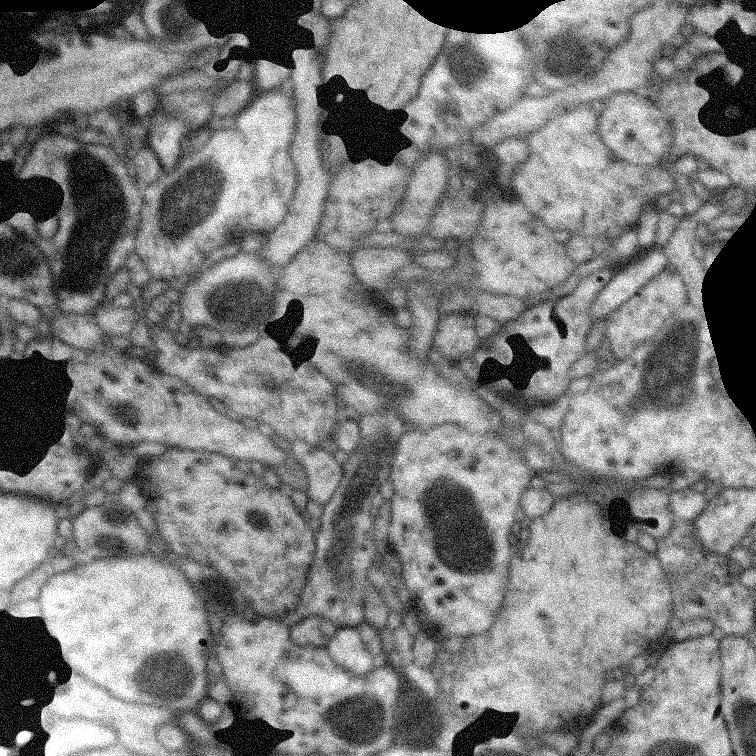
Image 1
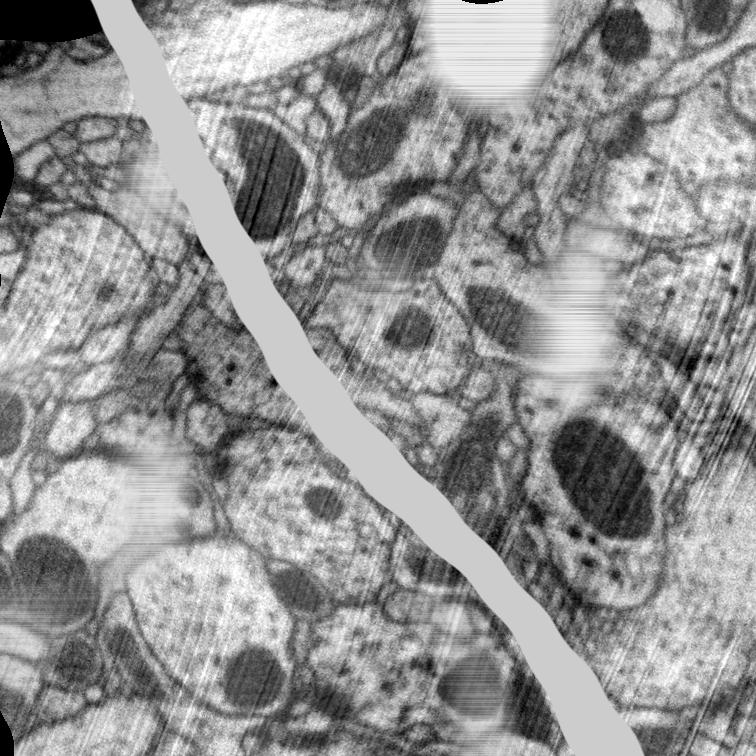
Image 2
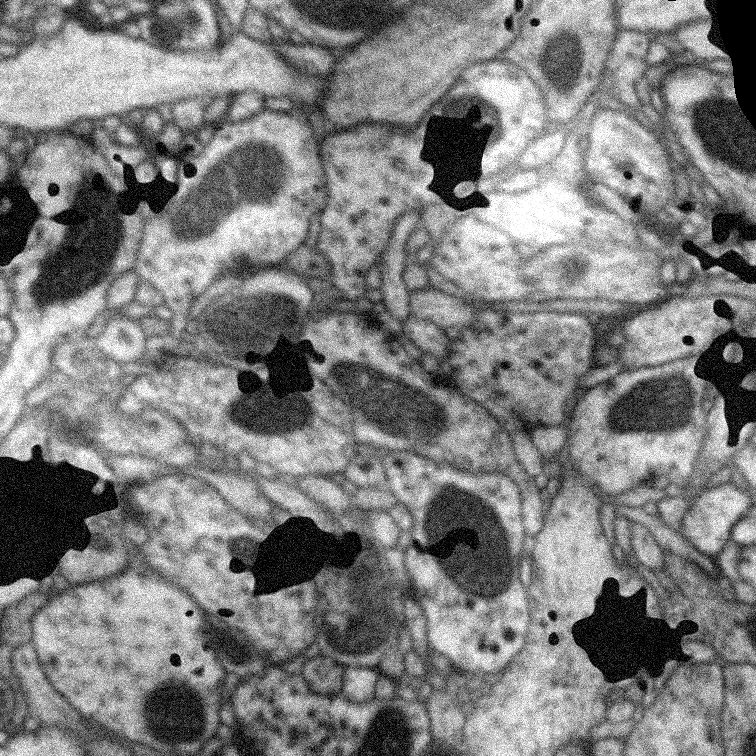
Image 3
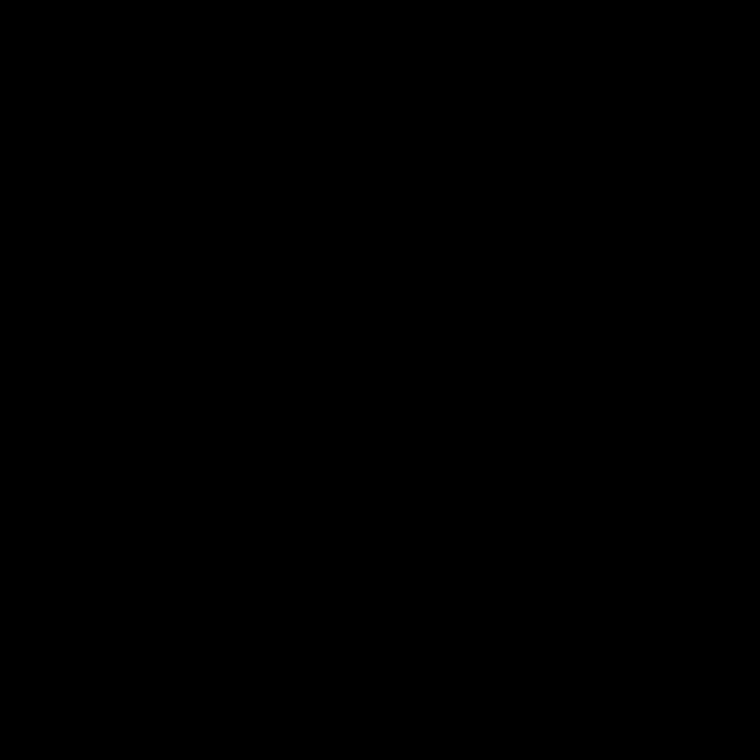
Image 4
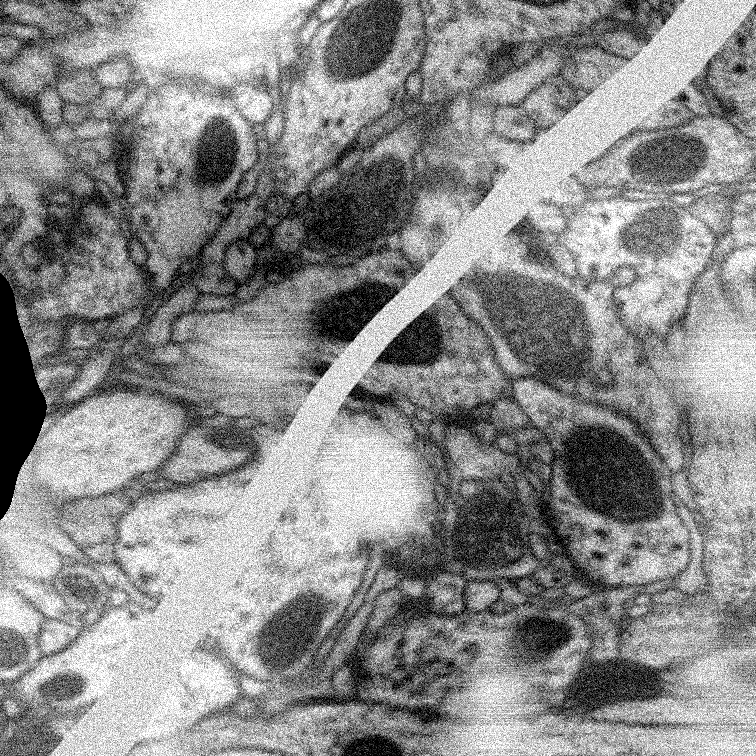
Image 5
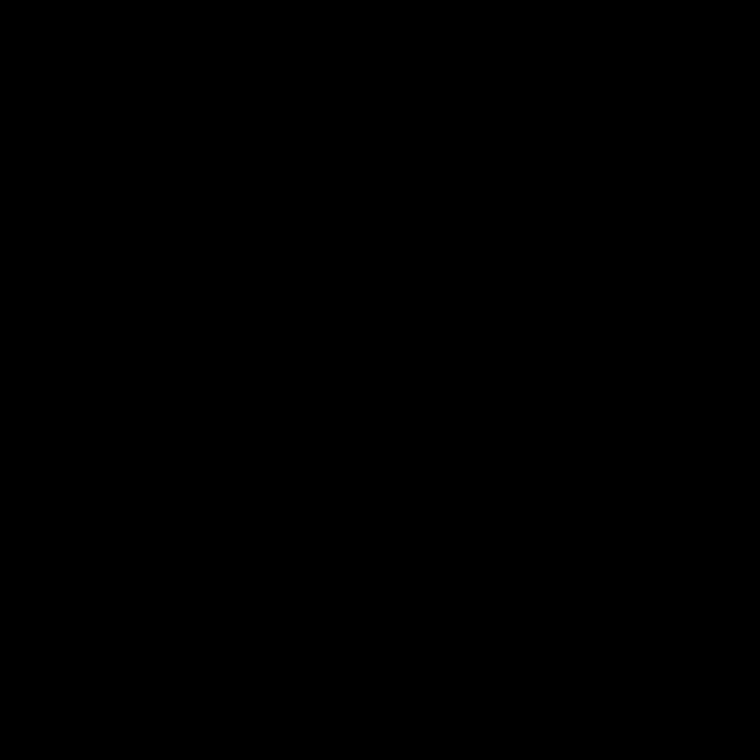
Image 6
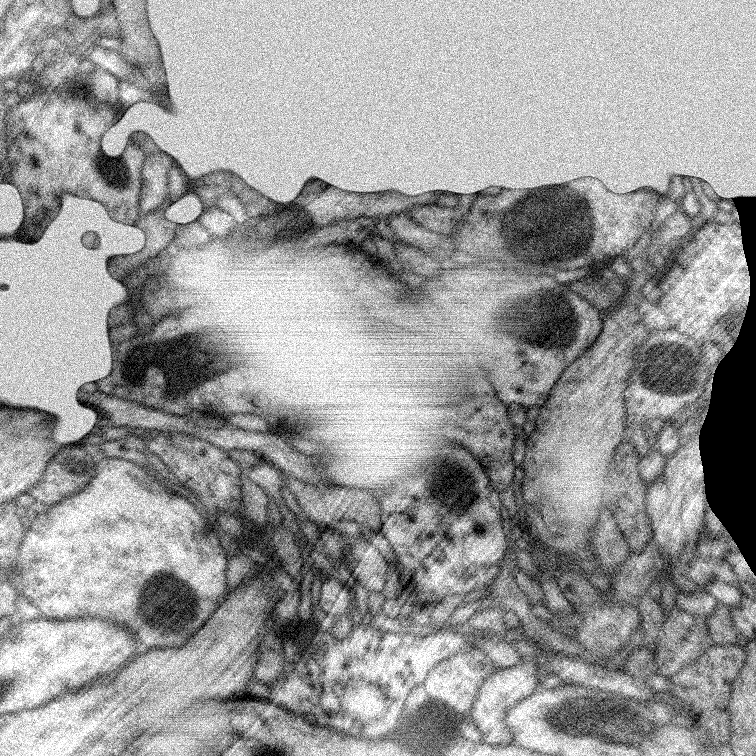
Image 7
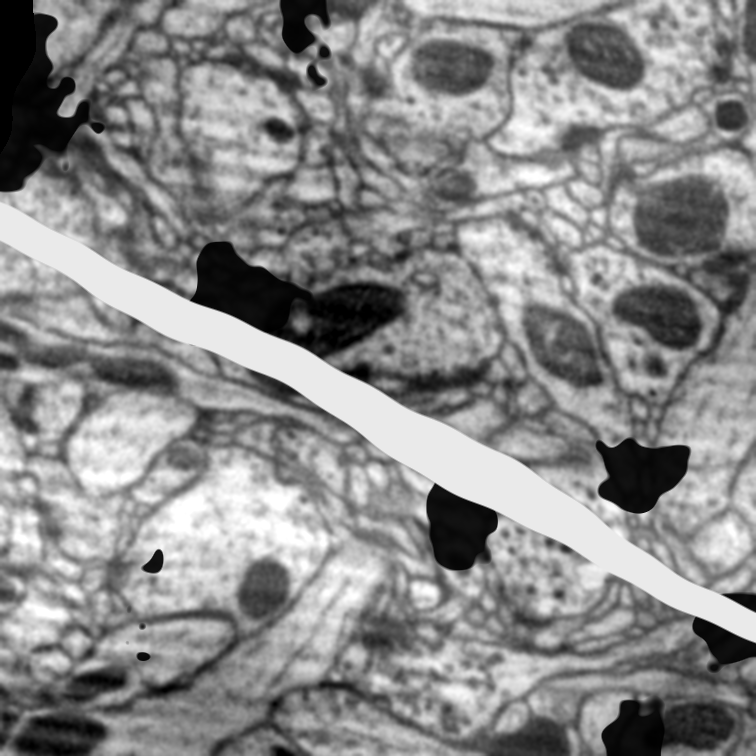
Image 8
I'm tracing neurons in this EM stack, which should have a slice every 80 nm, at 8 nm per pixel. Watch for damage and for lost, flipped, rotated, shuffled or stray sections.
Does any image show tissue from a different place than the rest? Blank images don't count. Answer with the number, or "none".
none

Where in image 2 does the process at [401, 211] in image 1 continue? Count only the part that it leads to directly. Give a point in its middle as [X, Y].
[552, 181]

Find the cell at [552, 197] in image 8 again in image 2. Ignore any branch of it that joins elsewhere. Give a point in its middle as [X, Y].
[618, 246]

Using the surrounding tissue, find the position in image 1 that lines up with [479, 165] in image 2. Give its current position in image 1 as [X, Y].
[319, 217]

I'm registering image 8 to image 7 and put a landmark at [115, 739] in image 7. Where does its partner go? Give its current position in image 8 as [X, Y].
[196, 741]

